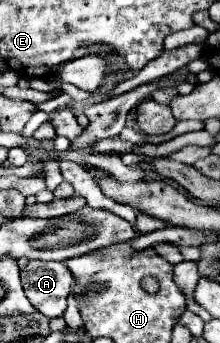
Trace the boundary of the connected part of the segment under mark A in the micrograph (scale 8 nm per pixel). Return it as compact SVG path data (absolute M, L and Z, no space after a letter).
M28 261L20 273L30 303L46 317L62 317L72 287L72 273L66 263Z

